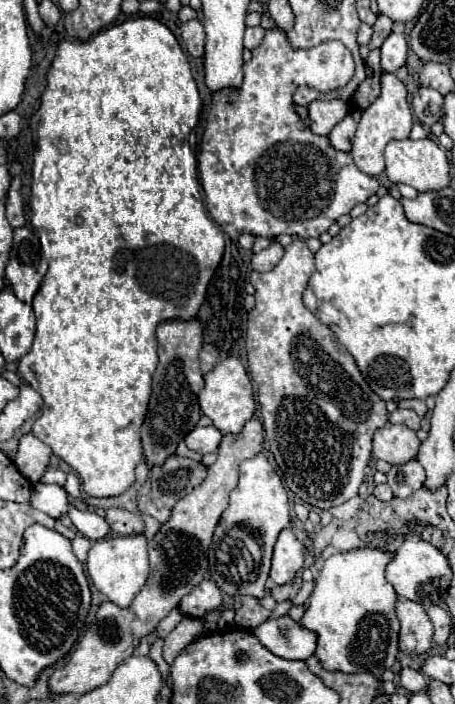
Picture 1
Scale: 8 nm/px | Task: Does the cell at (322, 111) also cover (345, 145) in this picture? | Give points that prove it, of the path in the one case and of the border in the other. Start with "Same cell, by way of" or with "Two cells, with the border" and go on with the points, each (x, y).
Two cells, with the border (328, 136), (331, 133), (331, 130), (335, 127), (335, 124), (343, 120), (343, 118), (345, 118), (345, 116), (347, 116), (347, 114), (352, 109)

